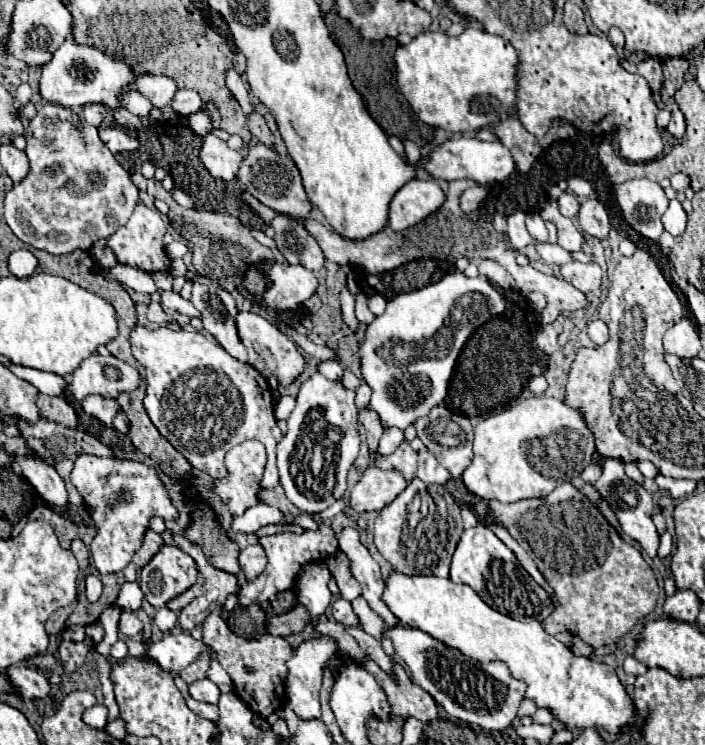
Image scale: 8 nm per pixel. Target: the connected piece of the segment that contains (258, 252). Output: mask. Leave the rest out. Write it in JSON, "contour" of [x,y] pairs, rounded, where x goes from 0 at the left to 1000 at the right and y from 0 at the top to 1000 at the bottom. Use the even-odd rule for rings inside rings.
{"contour":[[[197,230],[186,232],[186,243],[197,256],[206,256],[220,267],[231,267],[240,275],[240,299],[243,305],[262,318],[271,326],[274,334],[274,358],[279,361],[279,366],[308,377],[316,388],[330,391],[330,385],[339,385],[348,364],[353,361],[353,353],[365,353],[365,350],[390,350],[399,353],[401,342],[393,334],[382,334],[376,329],[370,329],[367,323],[362,323],[353,313],[353,307],[330,289],[322,286],[296,286],[296,283],[285,283],[285,281],[262,281],[257,278],[243,259],[237,259],[228,251],[228,243],[223,240],[206,240]]]}

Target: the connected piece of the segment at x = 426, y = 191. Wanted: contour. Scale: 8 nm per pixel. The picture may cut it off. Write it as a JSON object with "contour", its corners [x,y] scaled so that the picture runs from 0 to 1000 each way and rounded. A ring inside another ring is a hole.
{"contour":[[[586,240],[572,248],[552,278],[552,305],[557,310],[580,307],[617,286],[631,270],[631,259],[614,240]]]}

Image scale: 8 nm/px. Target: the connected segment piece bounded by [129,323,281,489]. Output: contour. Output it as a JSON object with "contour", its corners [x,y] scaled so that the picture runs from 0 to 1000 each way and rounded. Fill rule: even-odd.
{"contour":[[[191,436],[186,442],[186,471],[194,487],[206,495],[206,511],[209,511],[209,528],[203,536],[206,552],[217,570],[226,576],[226,581],[254,605],[262,611],[262,616],[282,632],[296,635],[305,643],[316,643],[322,638],[319,630],[319,608],[350,592],[350,589],[367,589],[379,600],[379,627],[370,643],[373,656],[387,656],[396,651],[396,638],[390,627],[390,597],[399,589],[399,579],[390,568],[387,557],[387,530],[382,522],[379,509],[353,487],[342,487],[330,482],[308,458],[296,458],[288,447],[279,447],[277,442],[262,444],[245,444],[240,439],[203,439]]]}

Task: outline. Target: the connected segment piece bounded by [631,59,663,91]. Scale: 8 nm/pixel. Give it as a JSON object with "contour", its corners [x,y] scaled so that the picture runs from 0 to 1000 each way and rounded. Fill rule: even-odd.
{"contour":[[[915,79],[915,82],[909,82],[906,87],[901,85],[901,87],[895,90],[895,95],[898,95],[898,98],[906,95],[906,101],[918,106],[921,117],[923,117],[926,122],[935,122],[938,111],[940,111],[940,98],[938,98],[938,85],[935,85],[932,79]]]}

